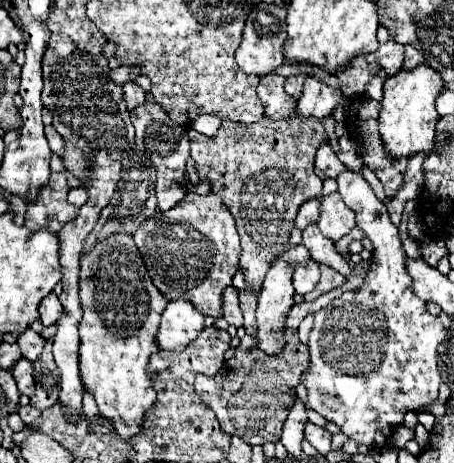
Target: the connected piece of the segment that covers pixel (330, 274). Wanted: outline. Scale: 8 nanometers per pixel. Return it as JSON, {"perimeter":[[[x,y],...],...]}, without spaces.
{"perimeter":[[[319,265],[319,267],[321,267],[321,279],[317,283],[317,289],[313,289],[311,293],[307,293],[305,301],[313,301],[319,295],[323,295],[323,293],[327,293],[331,289],[337,289],[337,287],[341,287],[345,283],[345,277],[341,273],[337,273],[335,269],[331,269],[329,265]]]}

